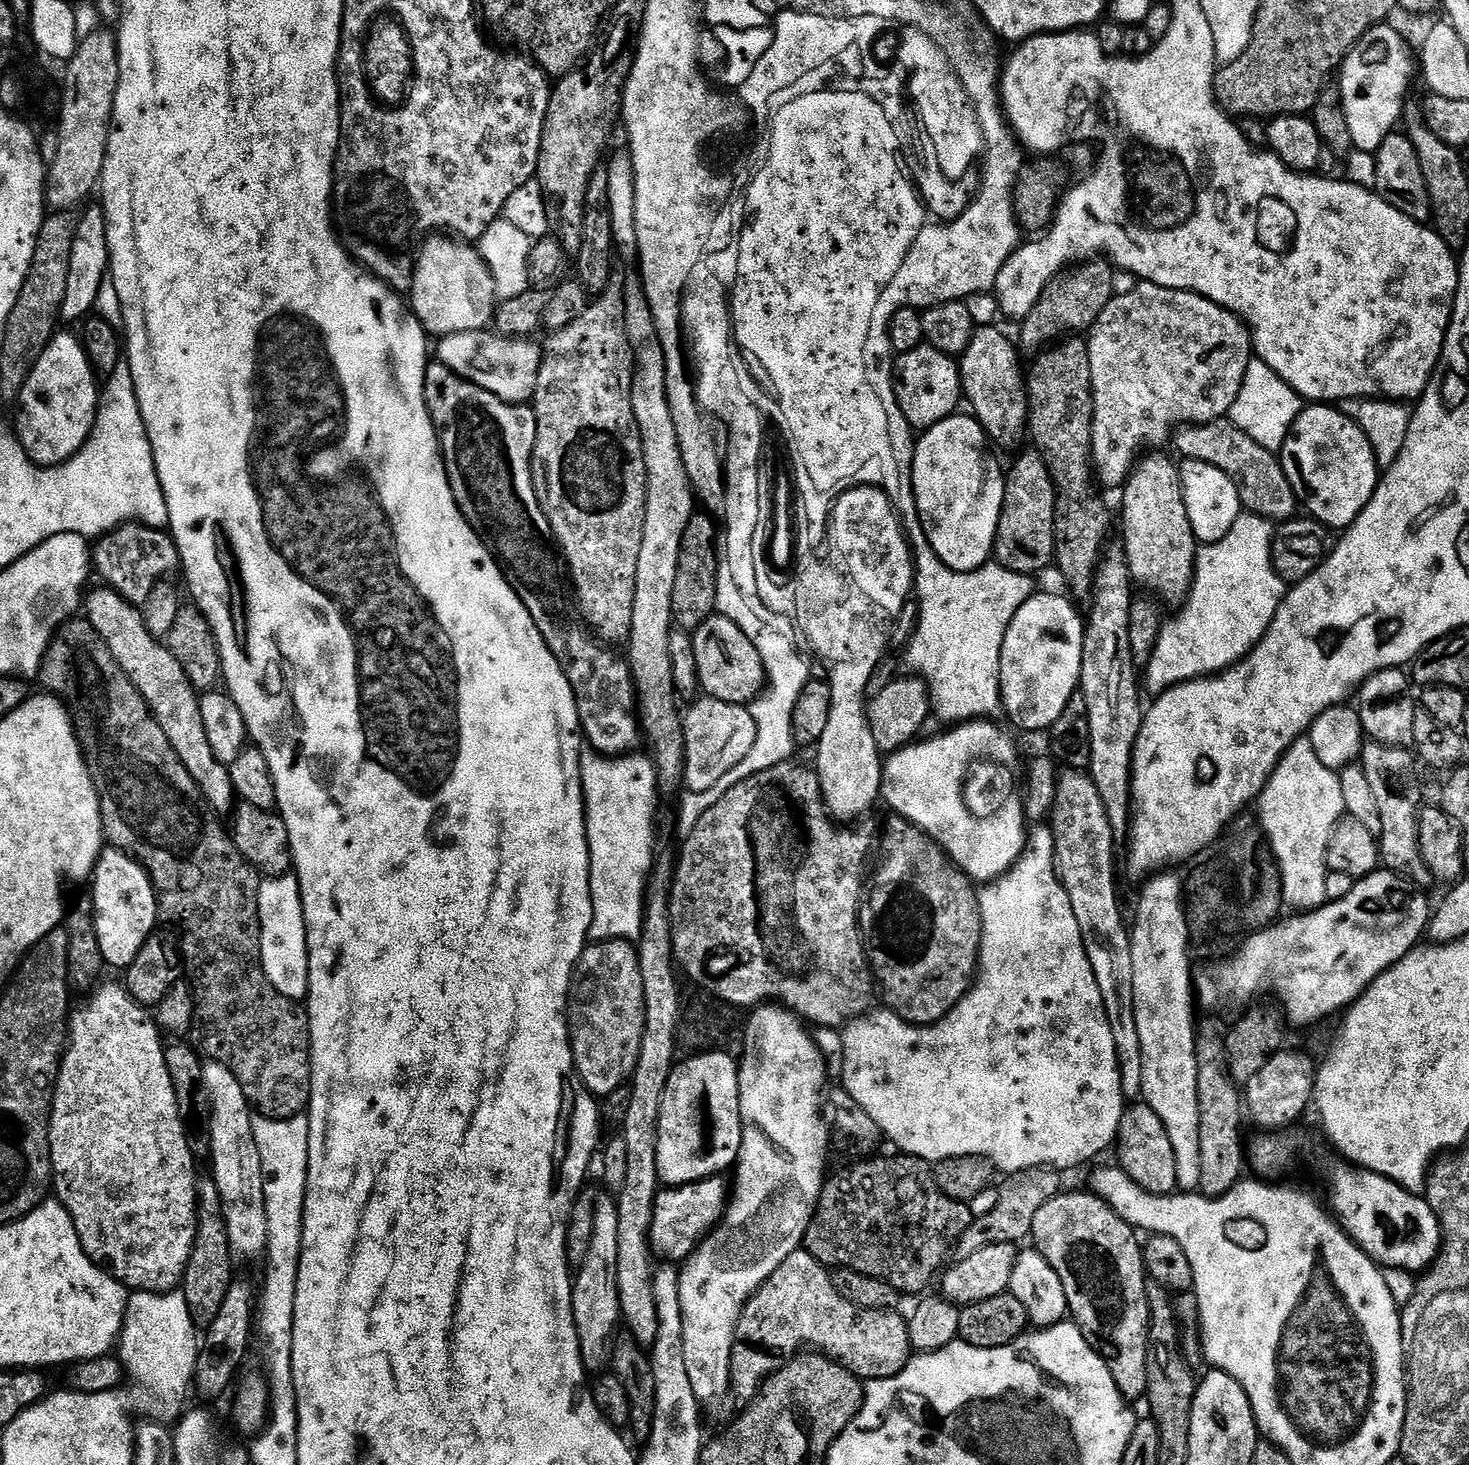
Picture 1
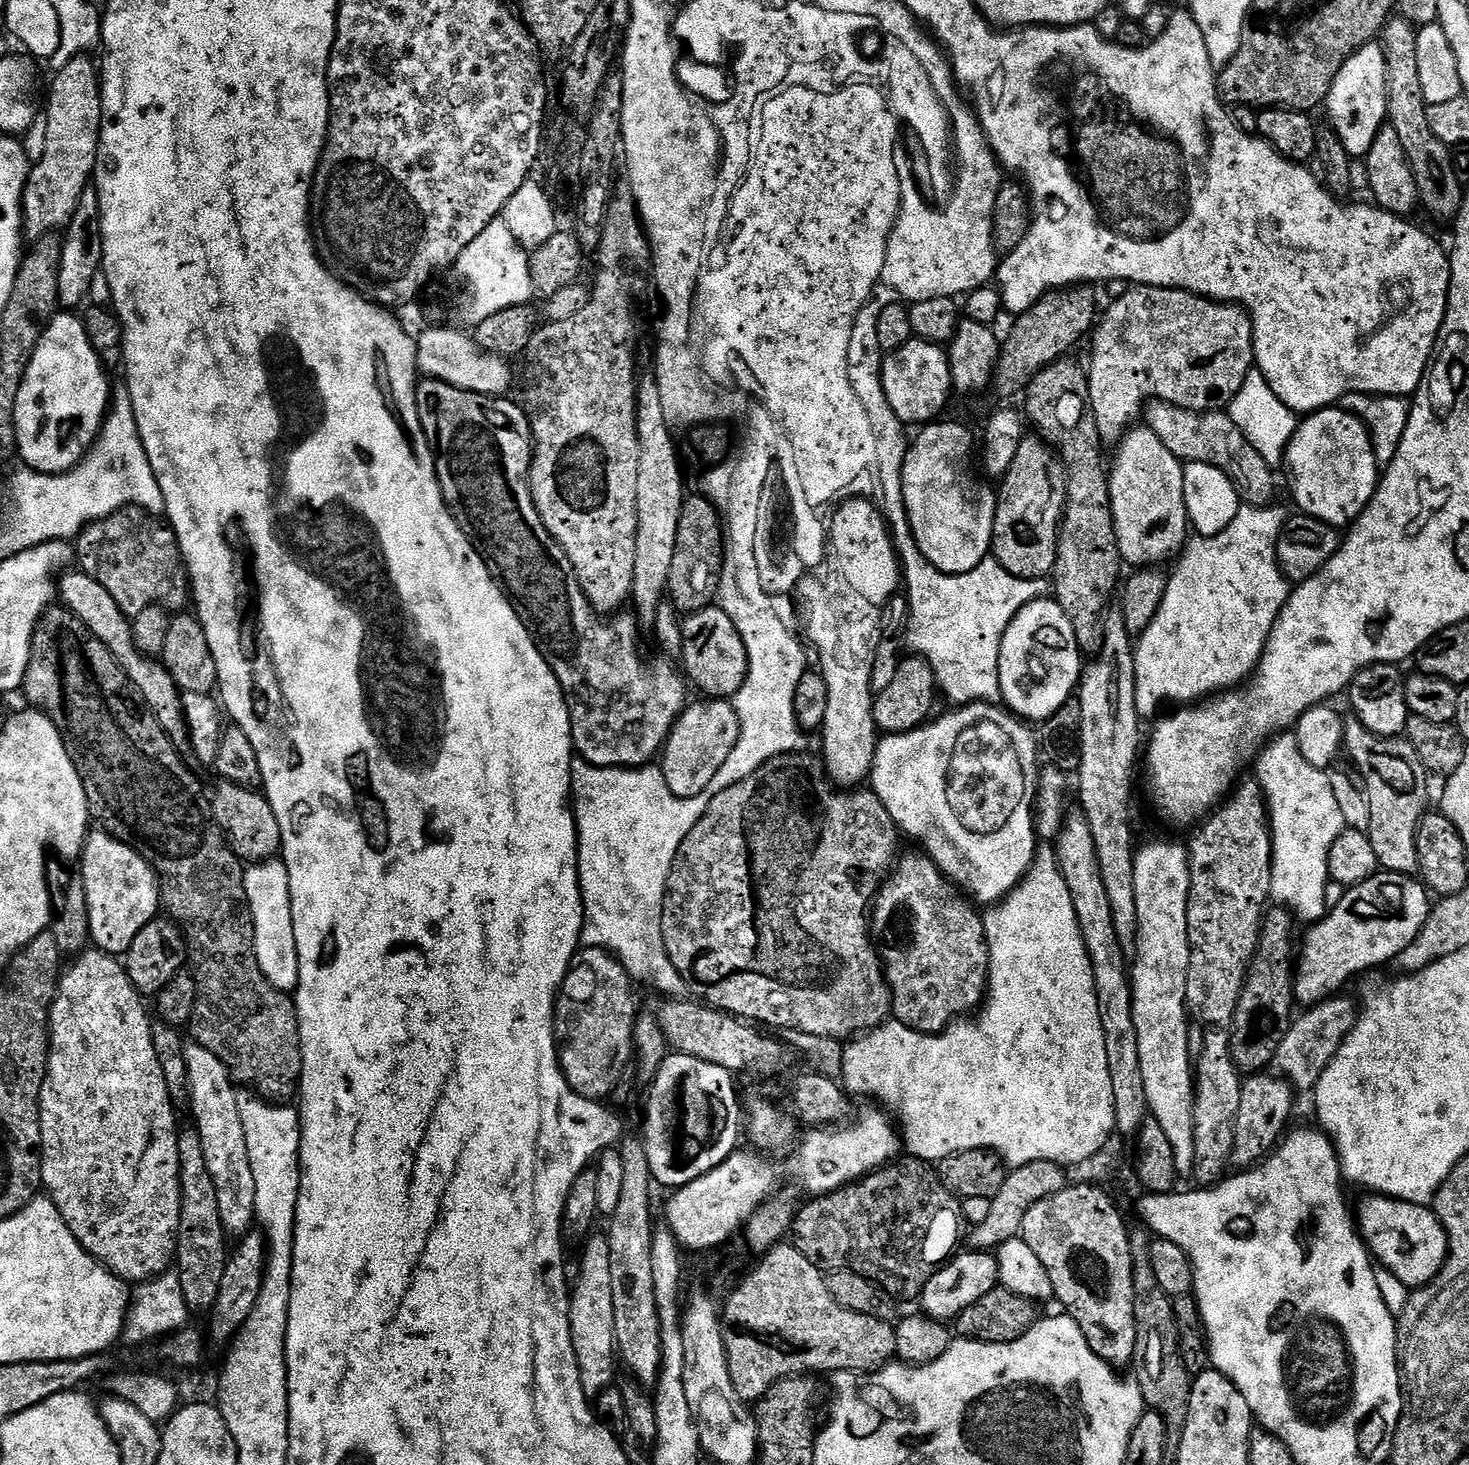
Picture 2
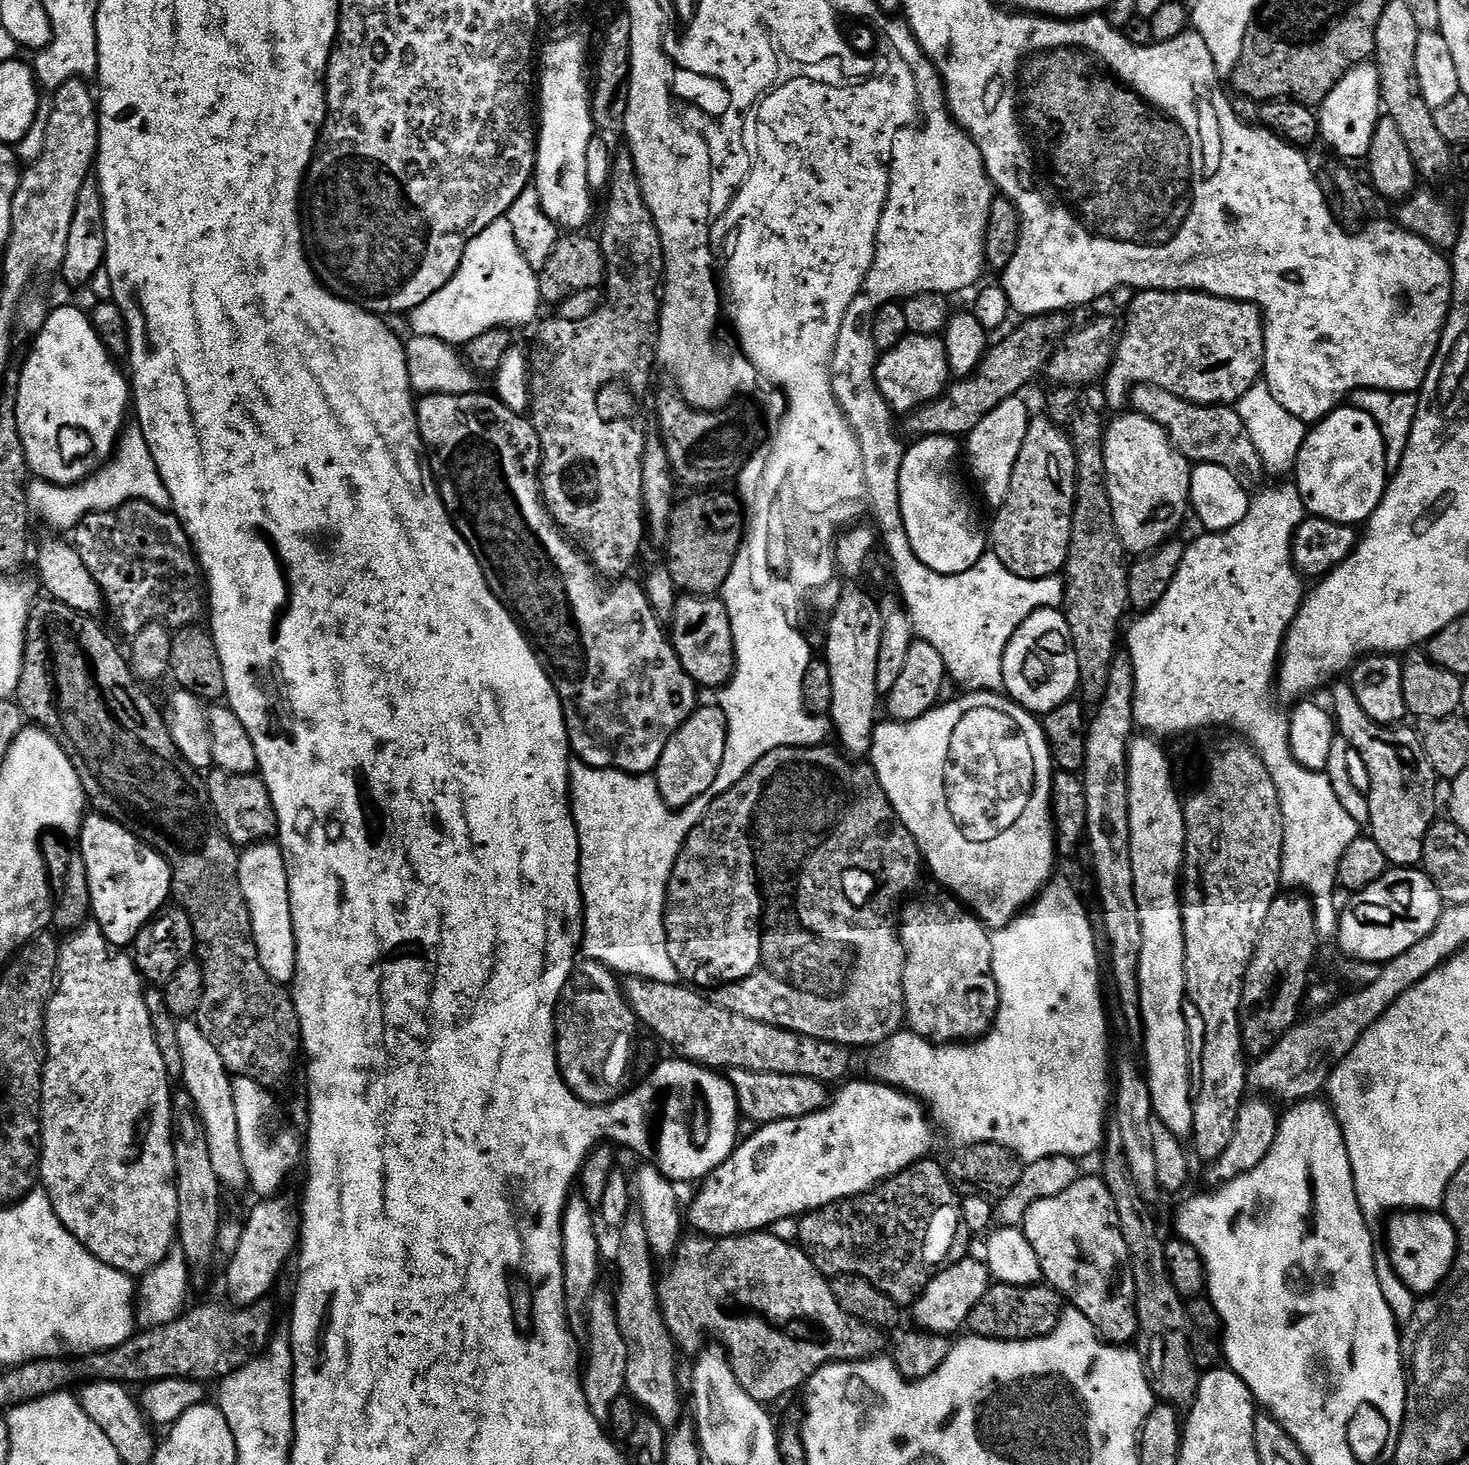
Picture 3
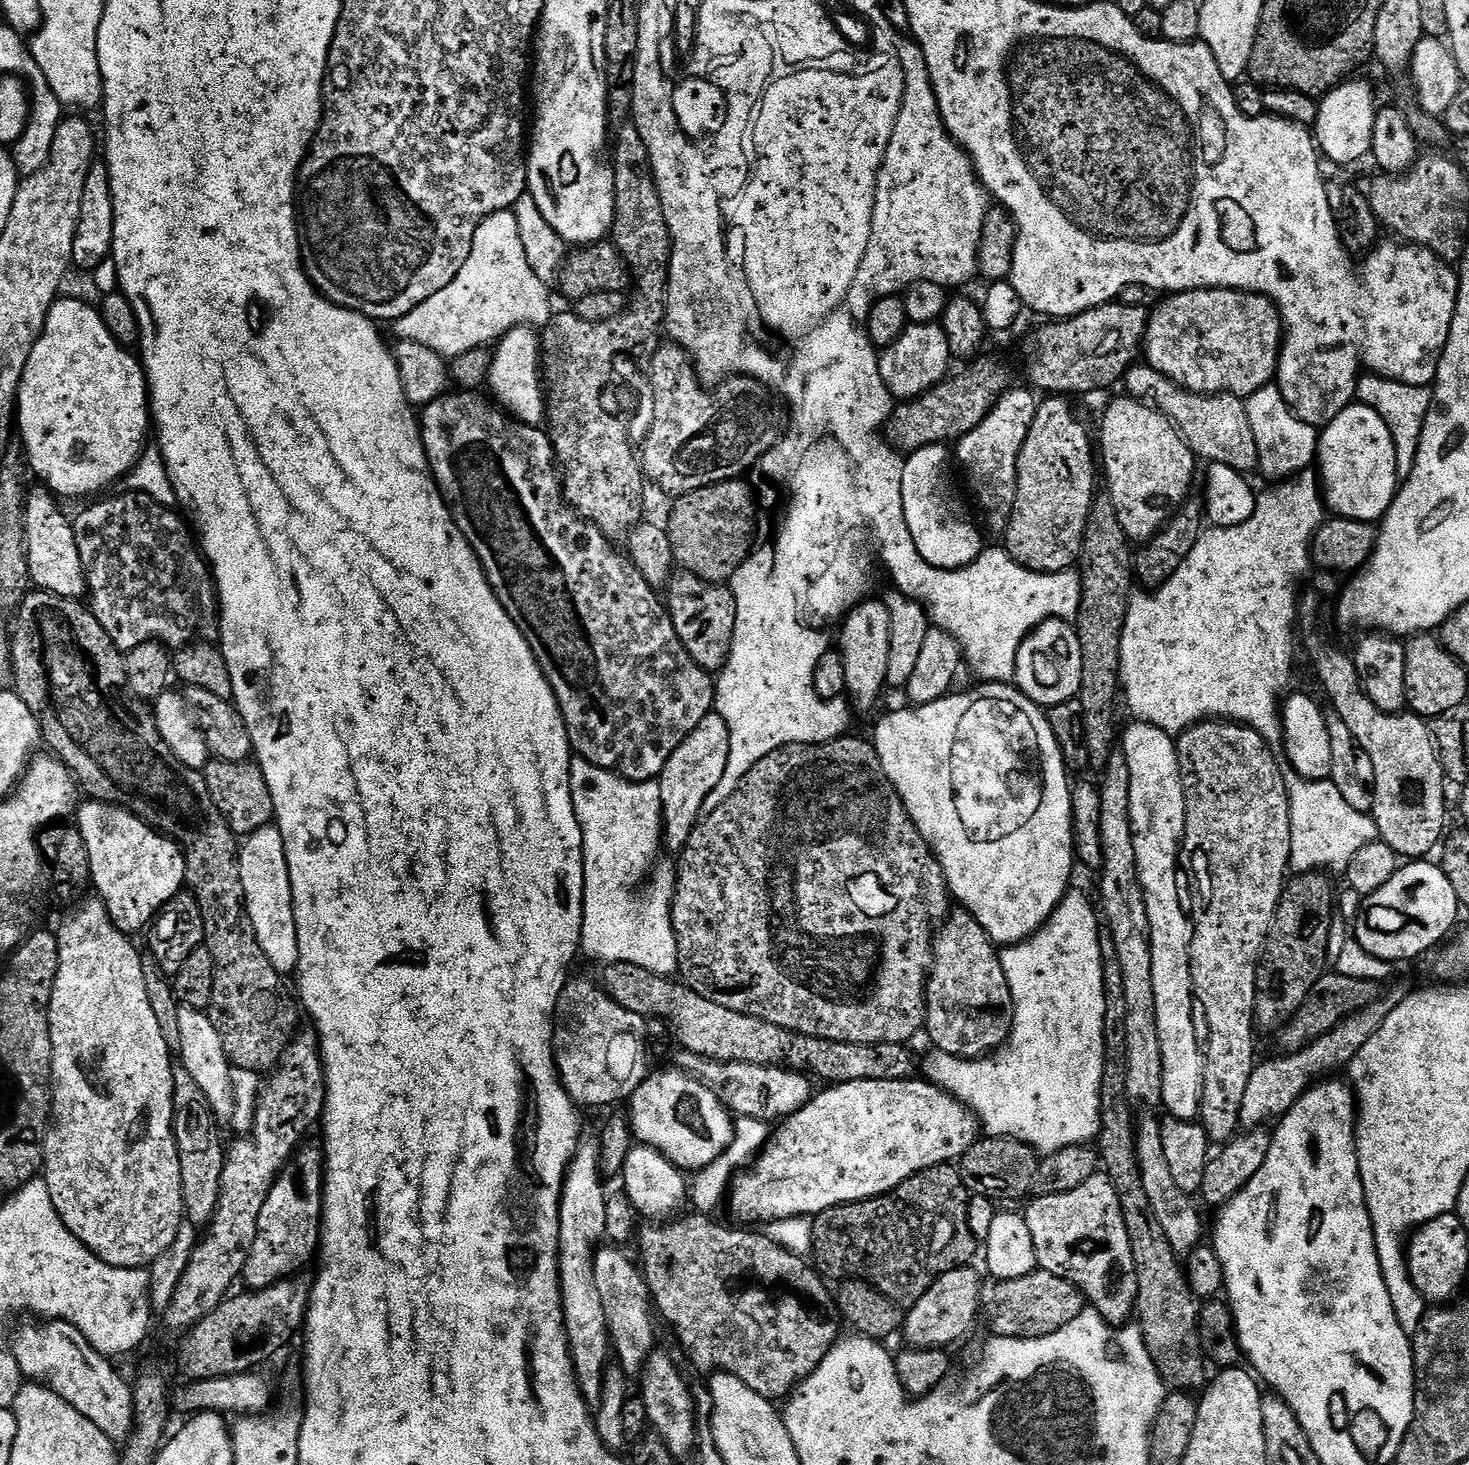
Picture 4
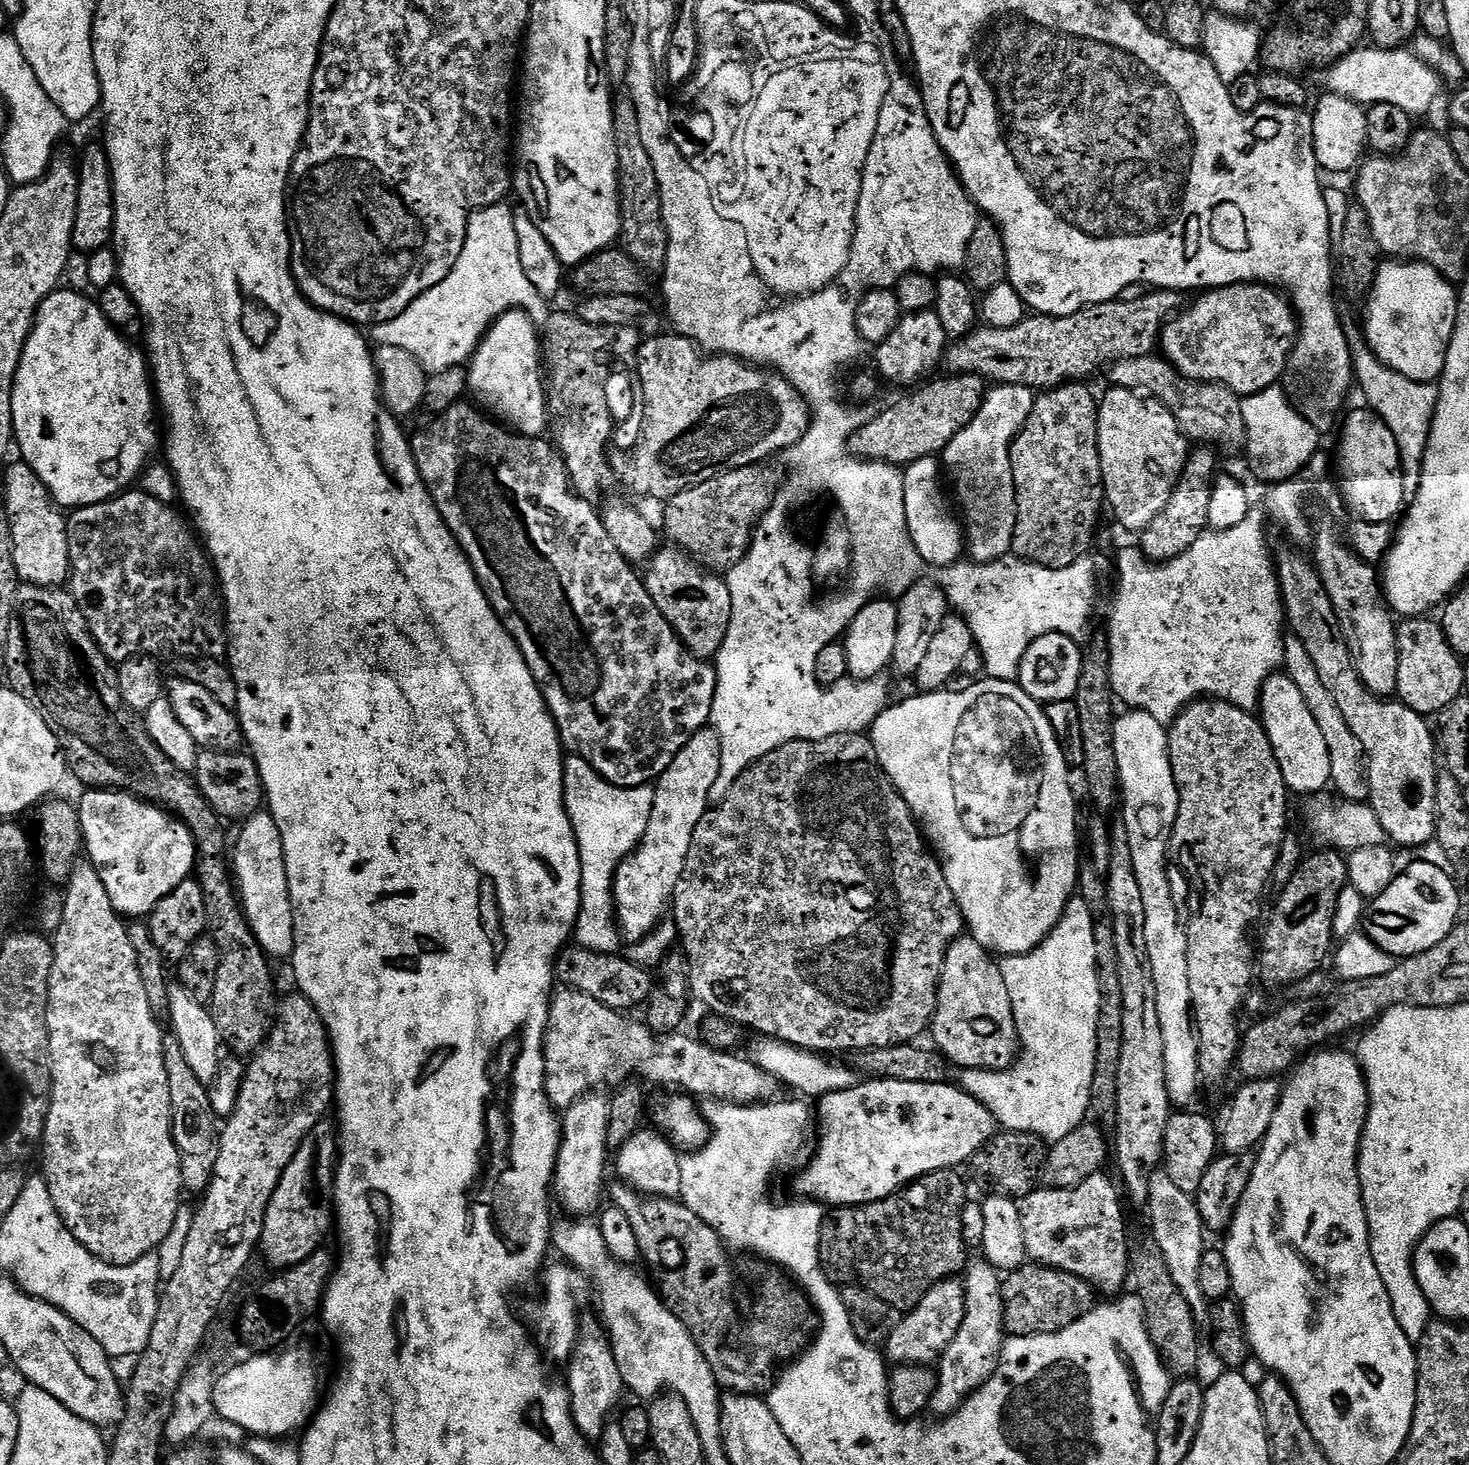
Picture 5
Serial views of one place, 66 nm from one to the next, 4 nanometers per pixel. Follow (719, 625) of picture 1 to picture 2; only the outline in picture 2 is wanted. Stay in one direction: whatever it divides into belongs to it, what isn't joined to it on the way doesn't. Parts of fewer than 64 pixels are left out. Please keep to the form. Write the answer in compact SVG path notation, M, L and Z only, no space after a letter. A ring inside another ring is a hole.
M709 606L701 612L691 613L683 621L683 669L693 685L701 688L708 698L731 698L748 677L748 654L732 618L719 606Z

